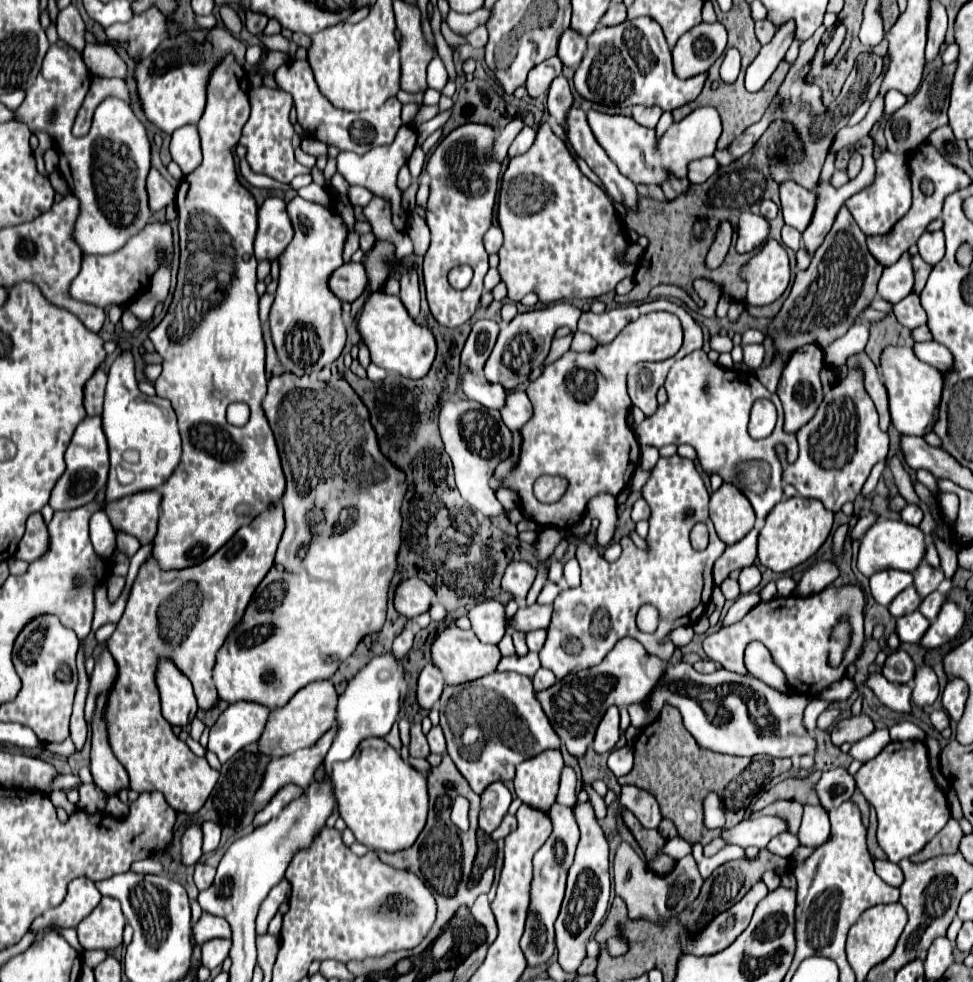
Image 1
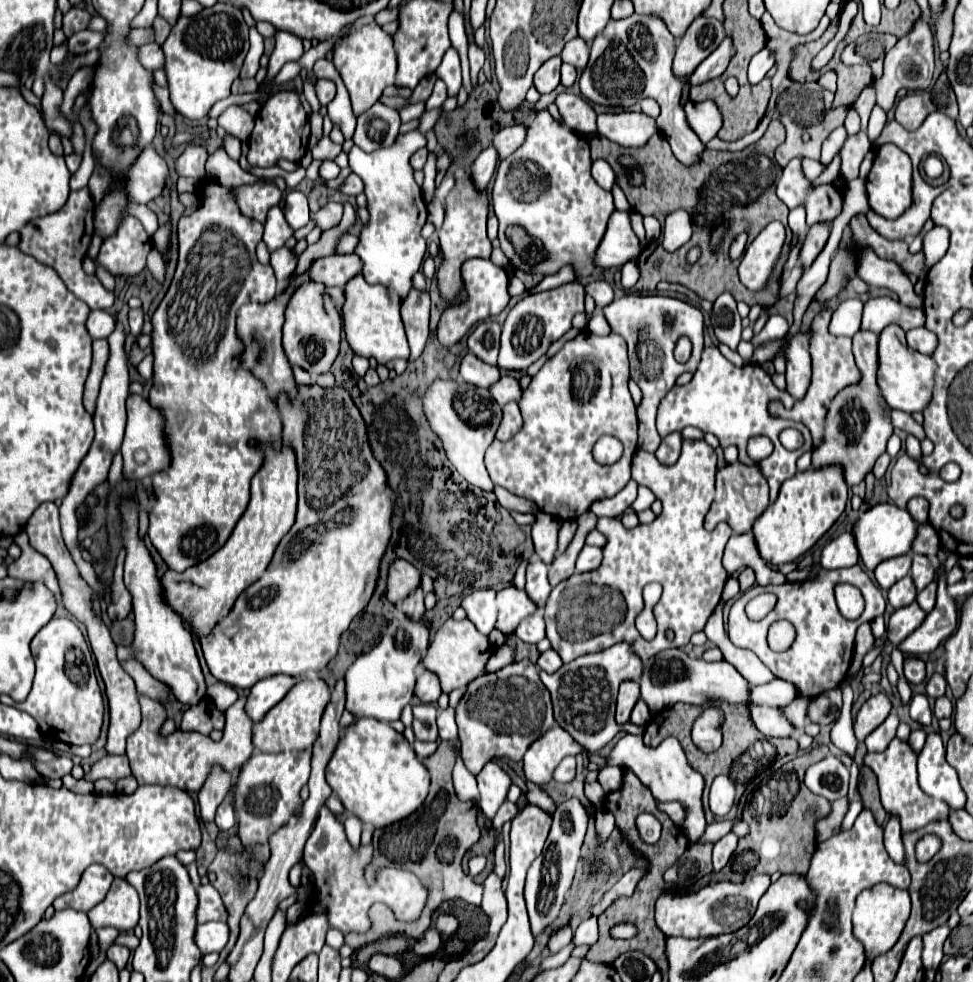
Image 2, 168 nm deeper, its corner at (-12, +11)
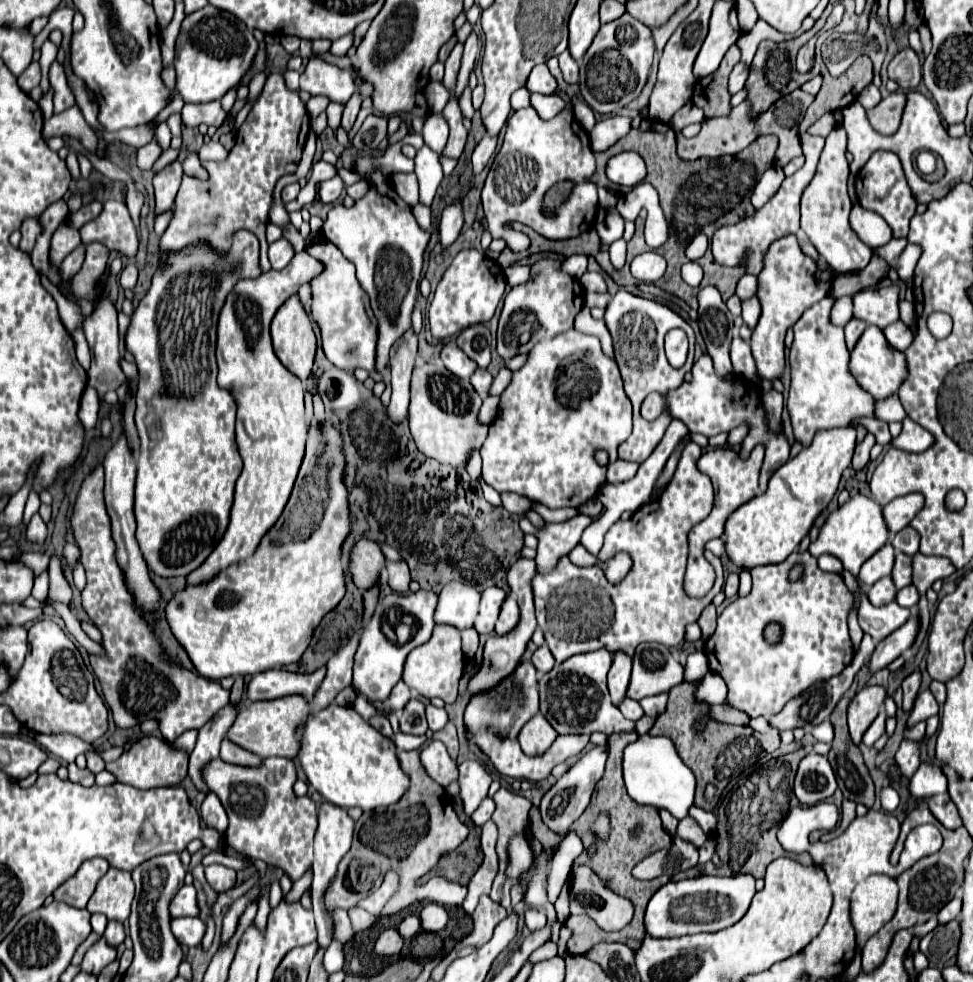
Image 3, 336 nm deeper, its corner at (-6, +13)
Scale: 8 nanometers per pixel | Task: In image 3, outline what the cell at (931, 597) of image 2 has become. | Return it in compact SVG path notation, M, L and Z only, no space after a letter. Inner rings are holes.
M908 585L906 589L900 589L898 595L896 595L896 603L902 605L902 607L908 607L908 609L916 607L918 601L920 601L920 593L914 585Z

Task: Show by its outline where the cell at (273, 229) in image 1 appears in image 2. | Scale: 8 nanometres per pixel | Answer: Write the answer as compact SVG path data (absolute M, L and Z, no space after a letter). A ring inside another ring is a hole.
M290 189L290 193L286 195L286 207L284 207L284 215L286 215L286 221L292 229L300 229L308 223L308 215L310 215L310 209L308 209L308 199L302 191L298 189Z

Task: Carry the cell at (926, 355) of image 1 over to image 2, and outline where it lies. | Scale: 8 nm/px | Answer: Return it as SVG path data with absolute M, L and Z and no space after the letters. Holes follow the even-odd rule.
M916 327L916 329L906 331L906 341L914 351L920 351L926 355L930 355L936 347L936 335L928 331L926 327Z

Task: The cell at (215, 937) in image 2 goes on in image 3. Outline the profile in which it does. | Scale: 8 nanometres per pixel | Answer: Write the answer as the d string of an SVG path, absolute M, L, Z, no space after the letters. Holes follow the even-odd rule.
M180 917L172 919L172 933L178 937L182 947L196 947L202 943L206 933L206 923L198 917Z

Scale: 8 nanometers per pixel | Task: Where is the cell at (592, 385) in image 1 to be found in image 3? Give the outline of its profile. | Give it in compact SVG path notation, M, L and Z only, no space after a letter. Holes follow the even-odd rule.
M570 329L550 341L534 345L524 367L514 371L512 383L500 395L498 417L490 425L490 433L480 449L482 479L498 493L518 493L550 509L580 507L594 499L606 485L608 467L596 463L594 451L606 449L614 463L618 459L618 447L628 439L630 429L632 405L622 387L618 365L604 355L598 337Z

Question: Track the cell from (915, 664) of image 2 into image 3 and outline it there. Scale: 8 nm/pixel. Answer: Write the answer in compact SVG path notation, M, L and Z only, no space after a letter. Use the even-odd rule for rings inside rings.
M914 671L910 673L904 681L902 681L902 691L904 691L904 711L910 711L912 709L912 703L916 699L916 693L920 689L920 681L922 681L922 675L920 671Z

